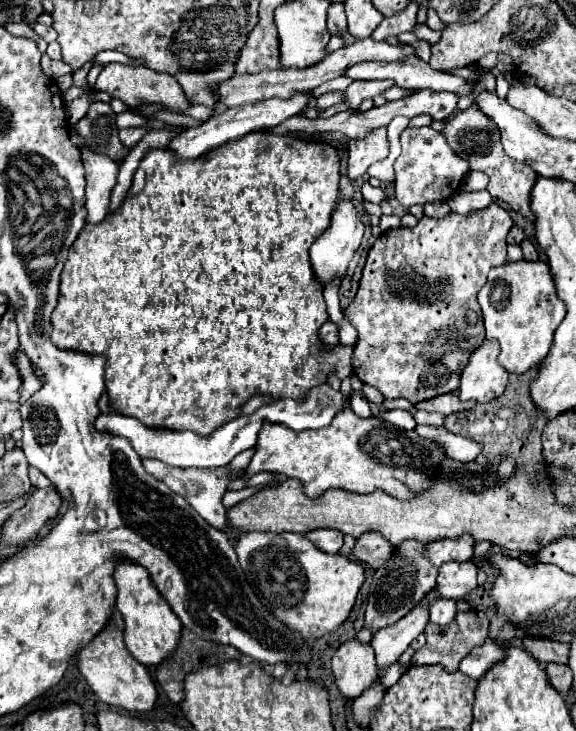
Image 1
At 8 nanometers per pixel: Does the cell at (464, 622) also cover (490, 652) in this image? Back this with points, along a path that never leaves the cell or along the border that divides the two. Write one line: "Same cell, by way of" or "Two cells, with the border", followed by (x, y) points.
Two cells, with the border (459, 671), (459, 666), (465, 659), (465, 656), (468, 656), (475, 648), (483, 645), (486, 639), (488, 639)

